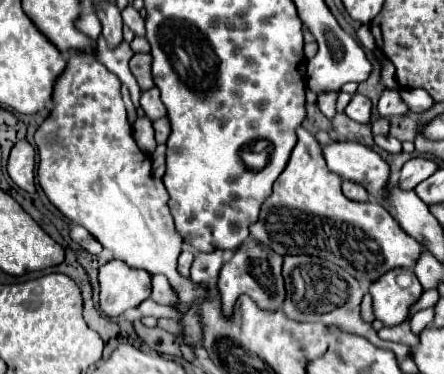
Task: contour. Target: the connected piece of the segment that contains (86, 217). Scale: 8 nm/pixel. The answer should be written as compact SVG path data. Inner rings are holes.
M68 53L66 73L60 75L54 87L54 109L50 117L38 127L34 139L40 153L38 181L50 203L72 223L78 223L94 235L104 249L110 249L116 259L124 261L128 267L138 267L148 273L162 273L168 277L178 303L174 309L180 313L182 335L192 337L186 343L194 349L202 349L202 321L198 313L200 301L208 297L208 289L202 283L194 283L190 277L178 273L178 255L182 251L180 235L176 233L174 219L168 209L168 191L162 179L152 177L150 155L140 151L132 137L132 127L126 117L126 109L120 97L120 81L112 75L92 53Z

